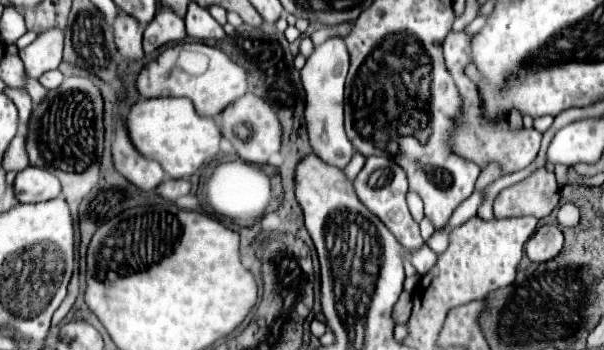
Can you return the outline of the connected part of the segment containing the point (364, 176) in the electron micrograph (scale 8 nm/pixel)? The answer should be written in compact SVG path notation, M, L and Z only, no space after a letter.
M369 156L365 160L363 170L357 174L357 178L353 180L353 188L357 198L391 230L391 234L399 240L399 244L403 248L407 248L407 252L415 252L419 250L425 242L419 234L419 226L417 222L411 218L409 210L407 210L407 202L405 202L405 194L407 194L407 176L405 172L395 166L391 160L381 158L381 156Z

